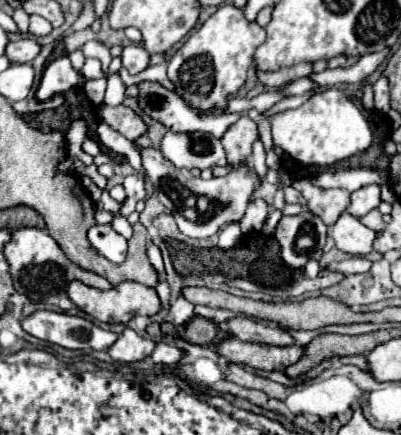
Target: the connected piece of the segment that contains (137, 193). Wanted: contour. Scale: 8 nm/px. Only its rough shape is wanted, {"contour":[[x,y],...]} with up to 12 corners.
{"contour":[[128,175],[122,183],[126,205],[120,215],[132,213],[140,199],[146,199],[144,179]]}

